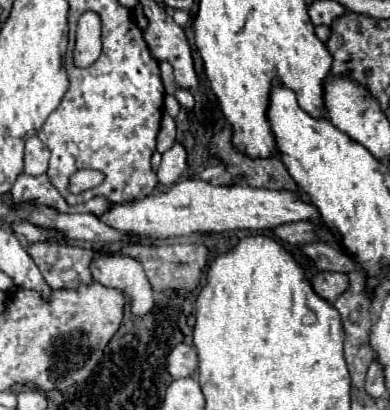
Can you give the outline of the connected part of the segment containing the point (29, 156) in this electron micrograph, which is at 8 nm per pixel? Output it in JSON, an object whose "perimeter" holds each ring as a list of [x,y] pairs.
{"perimeter":[[[30,137],[26,141],[26,151],[24,151],[24,173],[44,175],[48,169],[48,159],[50,159],[50,149],[38,137]]]}

